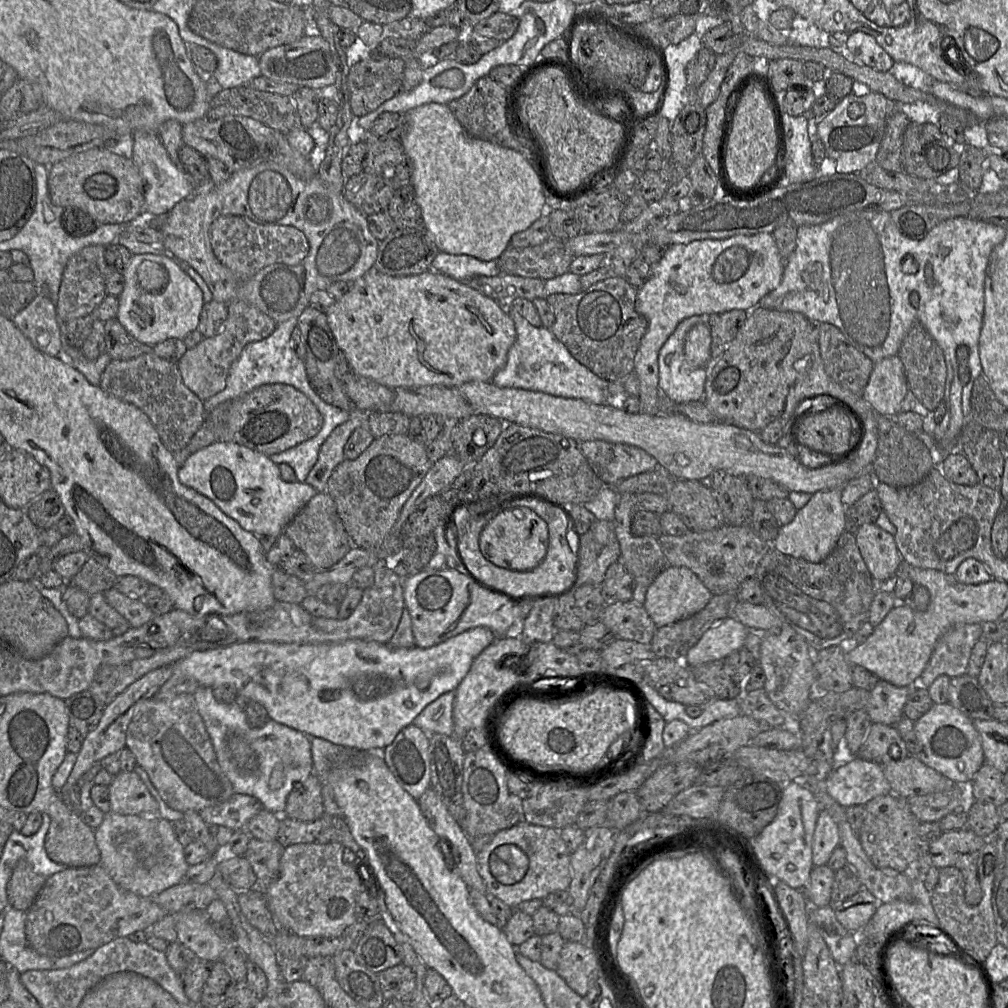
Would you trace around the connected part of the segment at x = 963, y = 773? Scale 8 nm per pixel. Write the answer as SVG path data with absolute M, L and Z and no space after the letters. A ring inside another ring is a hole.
M950 703L934 704L914 722L918 759L958 785L968 785L985 763L981 738L973 721Z

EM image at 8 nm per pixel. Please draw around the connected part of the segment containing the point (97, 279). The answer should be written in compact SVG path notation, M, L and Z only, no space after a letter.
M90 245L75 253L68 260L62 275L58 295L57 314L63 322L92 314L107 296L106 279L111 269L105 260L105 246Z

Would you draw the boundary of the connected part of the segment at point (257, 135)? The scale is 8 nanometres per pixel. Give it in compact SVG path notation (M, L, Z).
M230 115L217 120L203 117L182 125L182 139L184 145L194 148L205 158L222 161L231 171L274 162L303 180L317 175L310 160L290 146L284 133L249 117Z

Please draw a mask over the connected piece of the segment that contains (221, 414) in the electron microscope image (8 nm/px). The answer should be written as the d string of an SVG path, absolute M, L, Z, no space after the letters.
M274 383L261 385L241 397L219 404L207 414L204 426L212 429L216 441L236 442L270 456L316 436L321 430L323 422L322 414L305 394L291 385Z

